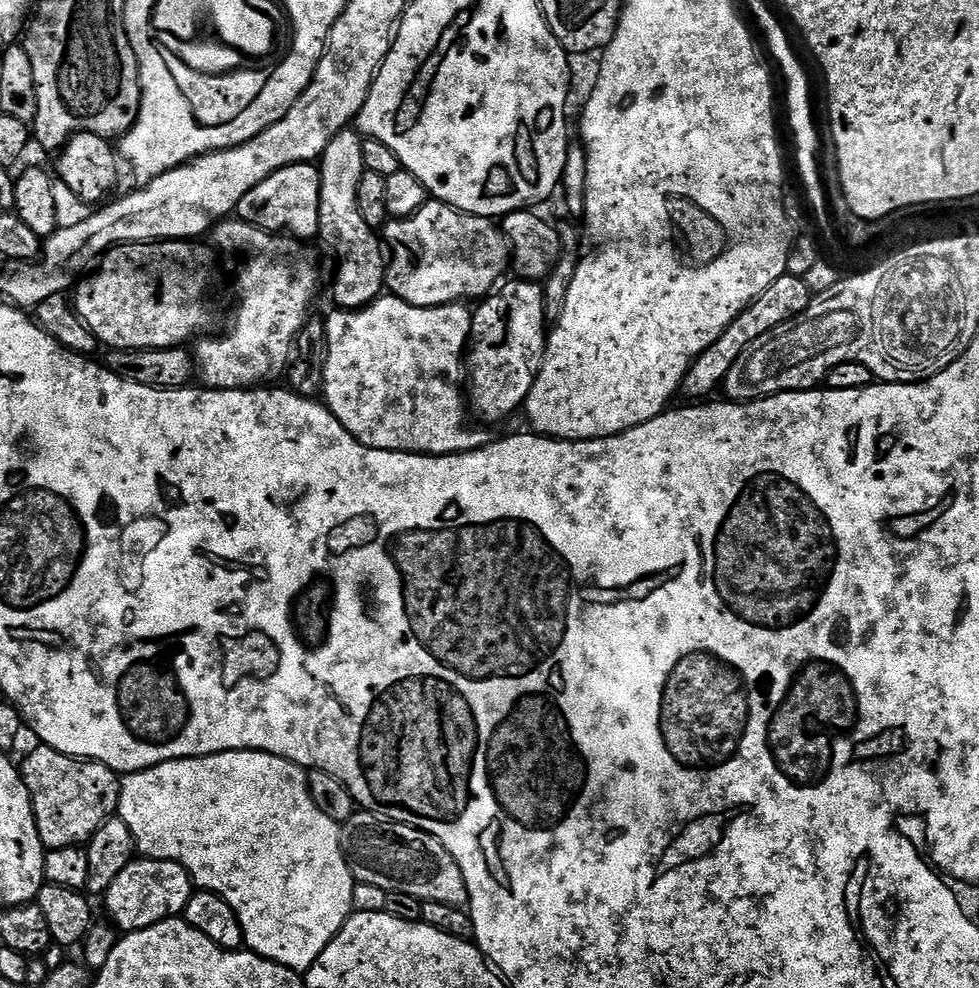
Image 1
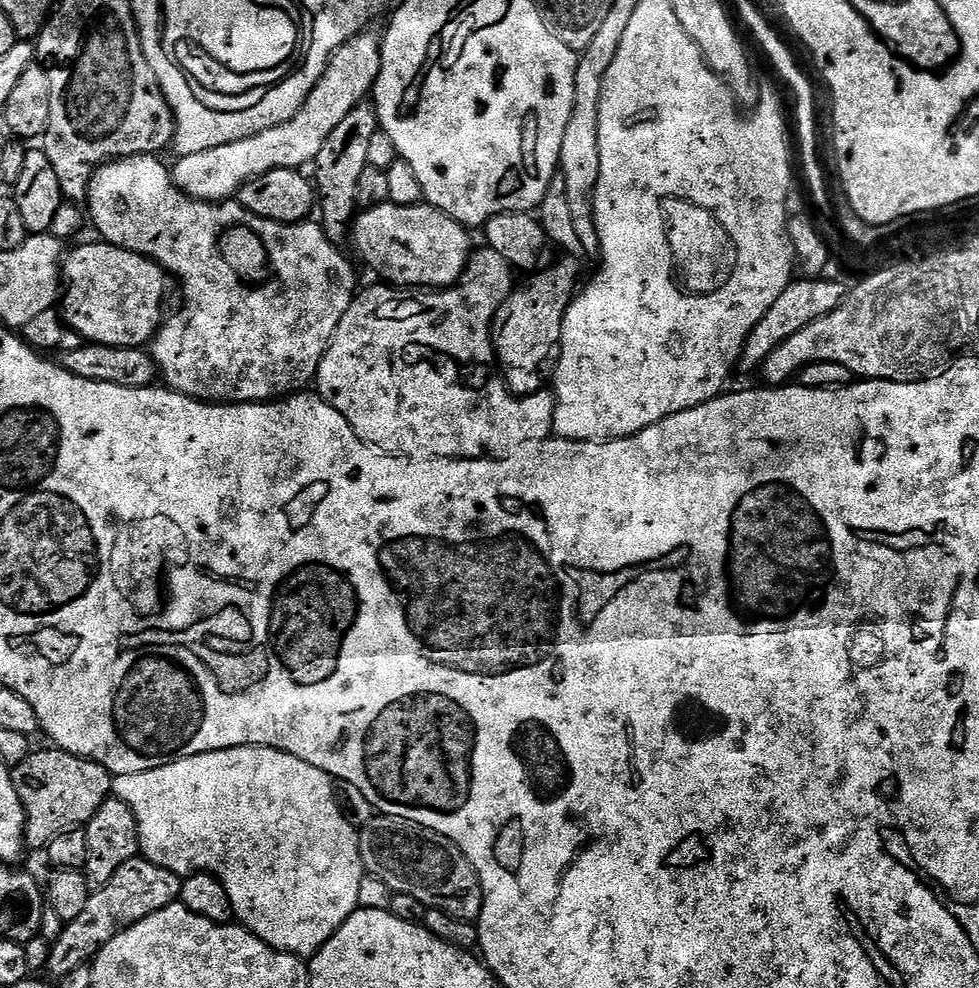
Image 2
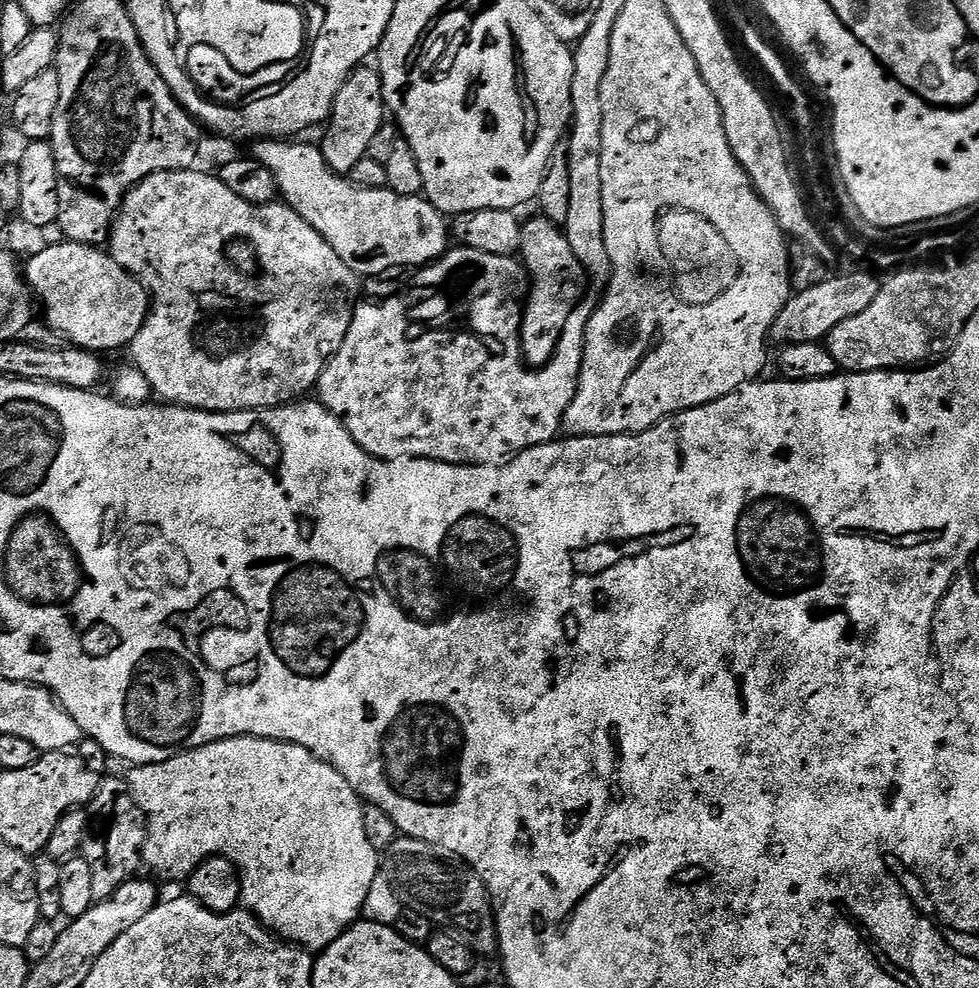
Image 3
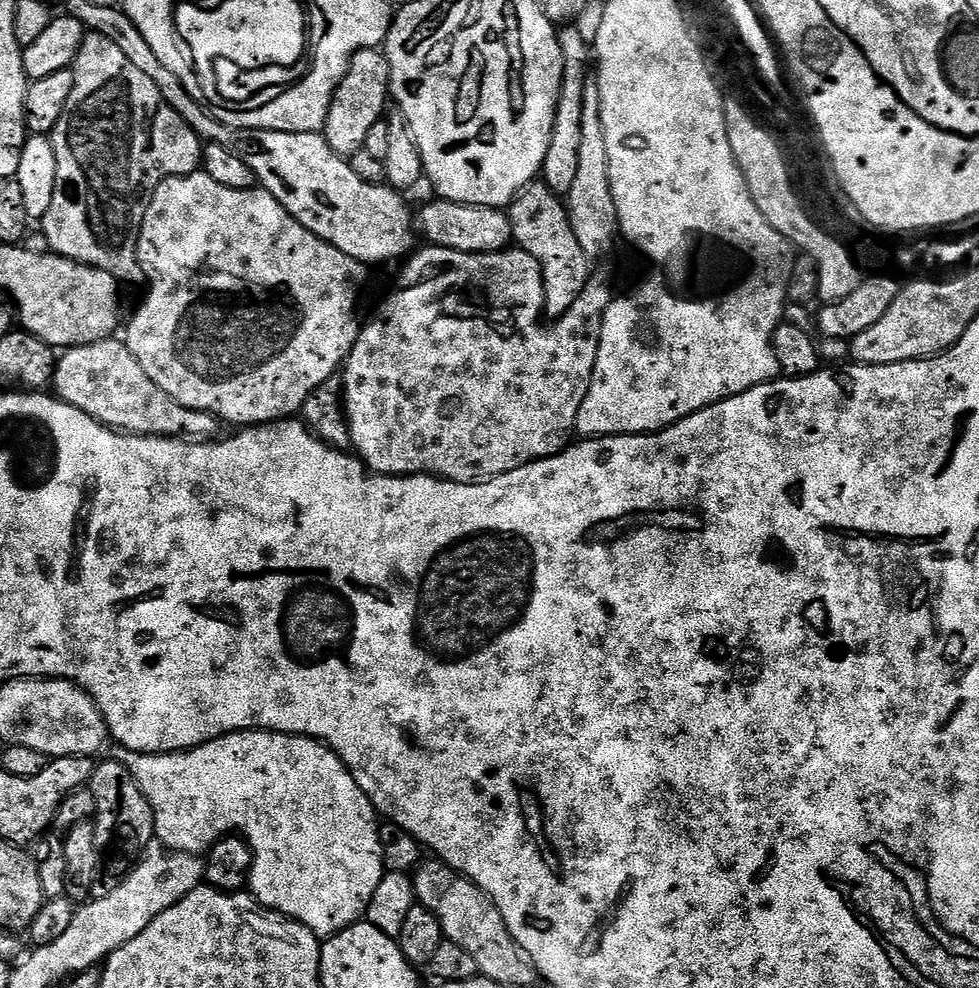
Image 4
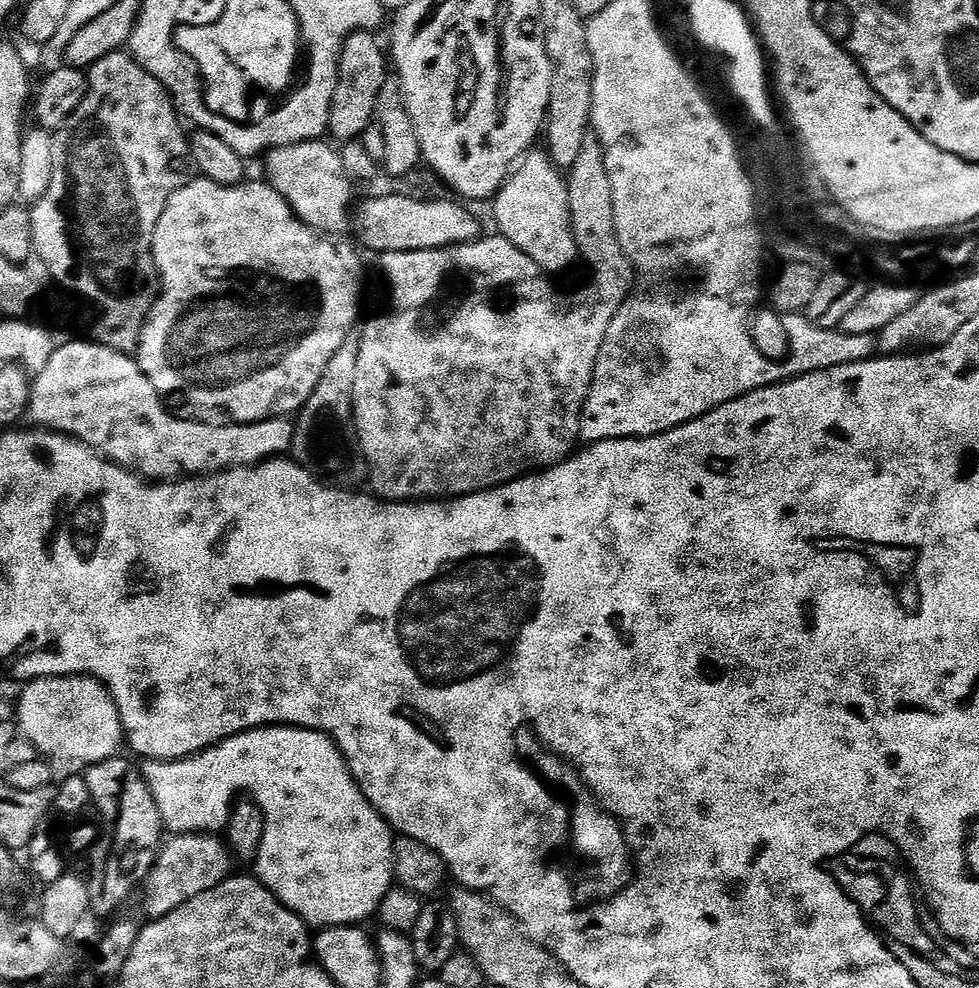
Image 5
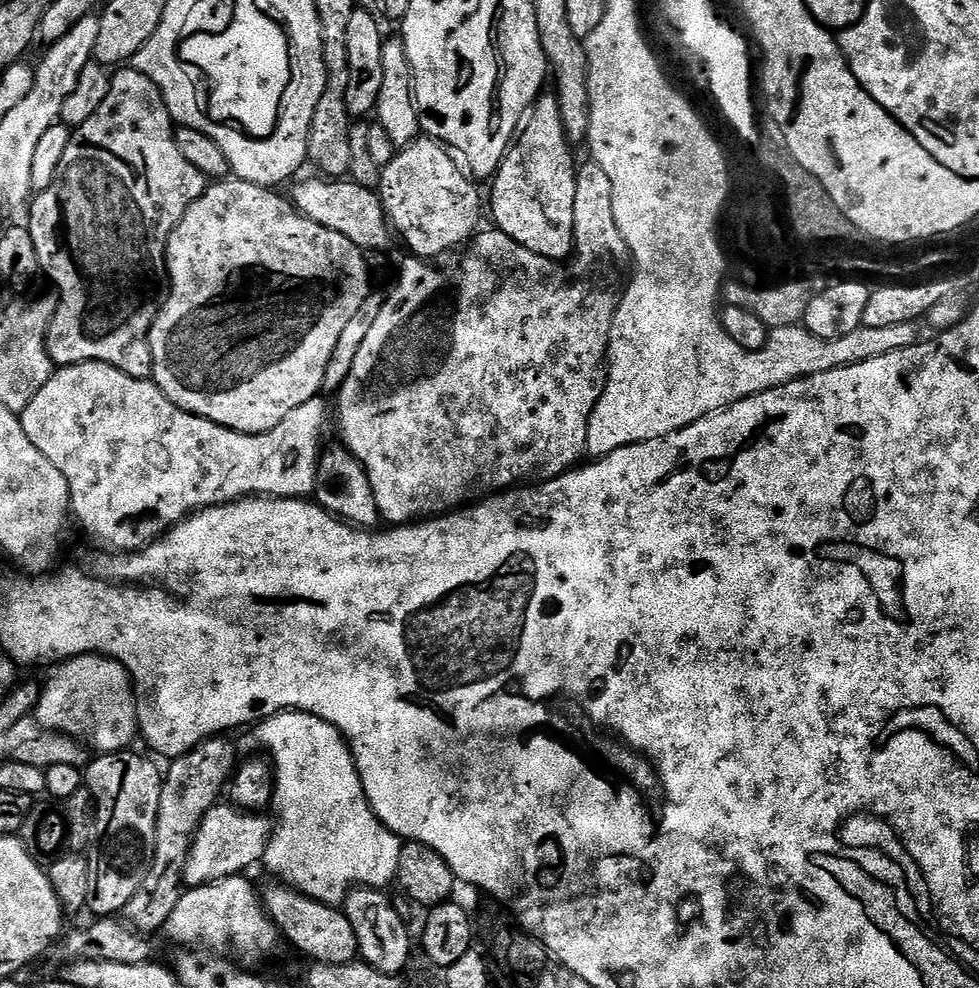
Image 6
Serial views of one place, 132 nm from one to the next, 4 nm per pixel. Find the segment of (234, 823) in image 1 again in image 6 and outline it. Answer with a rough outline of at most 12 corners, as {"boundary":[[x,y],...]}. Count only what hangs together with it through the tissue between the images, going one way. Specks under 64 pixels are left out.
{"boundary":[[285,710],[249,742],[276,772],[262,861],[333,906],[387,889],[402,841],[339,730]]}

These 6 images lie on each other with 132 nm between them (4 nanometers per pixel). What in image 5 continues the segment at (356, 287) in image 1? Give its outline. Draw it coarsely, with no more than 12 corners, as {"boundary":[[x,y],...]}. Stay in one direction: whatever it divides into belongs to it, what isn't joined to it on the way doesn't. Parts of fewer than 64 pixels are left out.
{"boundary":[[373,33],[340,51],[328,132],[356,142],[373,127],[390,75]]}

